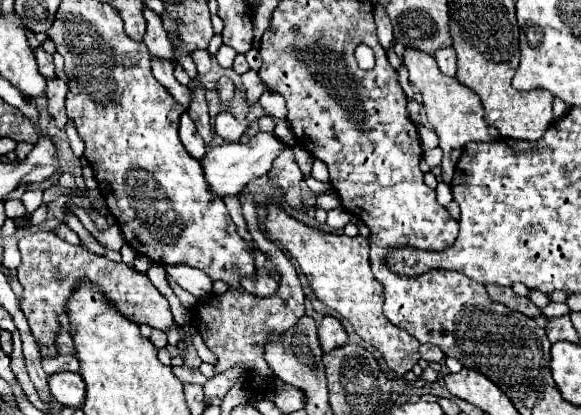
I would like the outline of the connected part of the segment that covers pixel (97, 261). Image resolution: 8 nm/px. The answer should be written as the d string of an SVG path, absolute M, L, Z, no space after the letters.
M35 232L35 234L23 236L19 240L19 252L21 252L21 266L17 270L17 276L23 286L21 310L33 330L39 350L43 350L47 346L55 346L55 336L59 336L59 328L61 328L57 316L67 312L65 304L71 298L71 294L75 292L77 282L87 280L91 284L97 284L103 290L103 294L107 296L107 300L111 302L111 306L117 308L127 320L131 320L135 324L149 324L151 328L157 328L163 332L175 328L175 330L179 330L183 340L191 342L191 346L197 350L199 358L203 362L209 362L209 364L215 362L215 356L203 344L201 336L187 336L183 326L177 326L177 322L173 320L173 314L169 310L167 298L151 284L151 280L145 272L139 272L139 270L127 266L125 262L111 262L105 256L93 254L83 244L71 246L65 240L57 238L53 232Z

